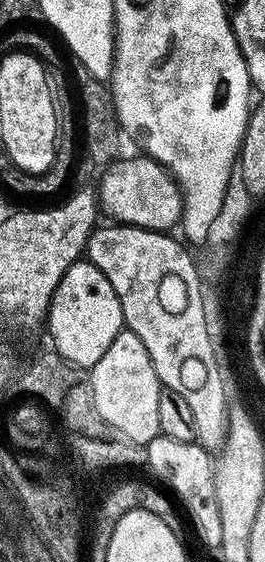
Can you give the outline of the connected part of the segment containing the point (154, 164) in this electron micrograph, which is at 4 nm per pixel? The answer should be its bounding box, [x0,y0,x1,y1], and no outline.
[99,155,184,231]

